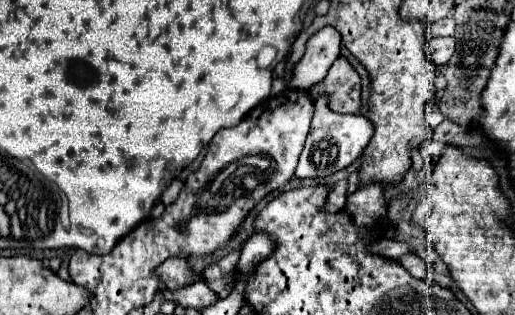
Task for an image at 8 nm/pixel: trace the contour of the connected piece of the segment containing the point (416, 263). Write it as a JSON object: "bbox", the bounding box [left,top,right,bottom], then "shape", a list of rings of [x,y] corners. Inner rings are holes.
{"bbox":[397,255,433,279],"shape":[[[403,255],[401,259],[397,259],[413,277],[417,277],[417,279],[427,279],[431,273],[433,273],[433,269],[431,269],[431,265],[429,263],[425,263],[419,255]]]}

